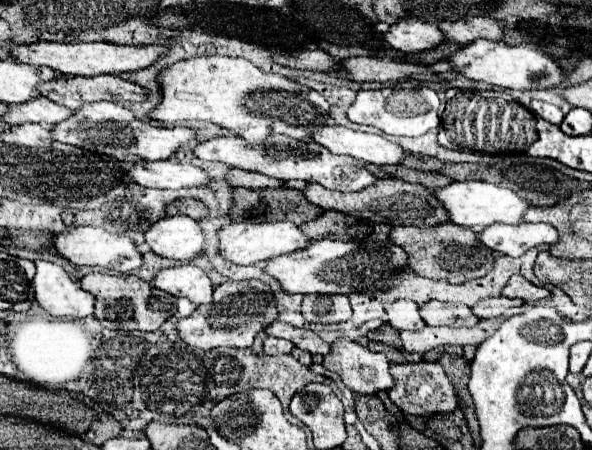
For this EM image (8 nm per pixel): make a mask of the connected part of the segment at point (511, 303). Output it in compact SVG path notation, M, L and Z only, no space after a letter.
M497 296L497 298L485 298L481 302L477 302L473 306L473 314L477 318L497 318L501 314L505 314L511 308L519 308L523 306L523 300L511 300L505 296Z

